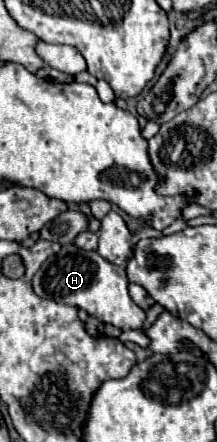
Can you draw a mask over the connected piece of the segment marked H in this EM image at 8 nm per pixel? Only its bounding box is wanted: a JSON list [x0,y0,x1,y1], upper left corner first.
[33,245,145,331]

